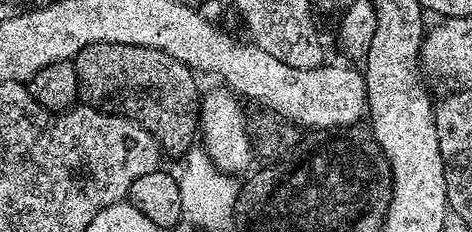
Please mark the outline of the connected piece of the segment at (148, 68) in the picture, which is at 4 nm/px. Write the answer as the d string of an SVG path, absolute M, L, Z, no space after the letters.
M92 44L86 46L72 59L76 68L78 81L78 97L87 106L95 106L106 114L120 114L123 118L130 118L140 124L158 142L163 155L179 154L185 156L190 153L199 137L199 103L200 89L195 71L183 70L170 58L162 56L162 51L148 46L136 44Z

